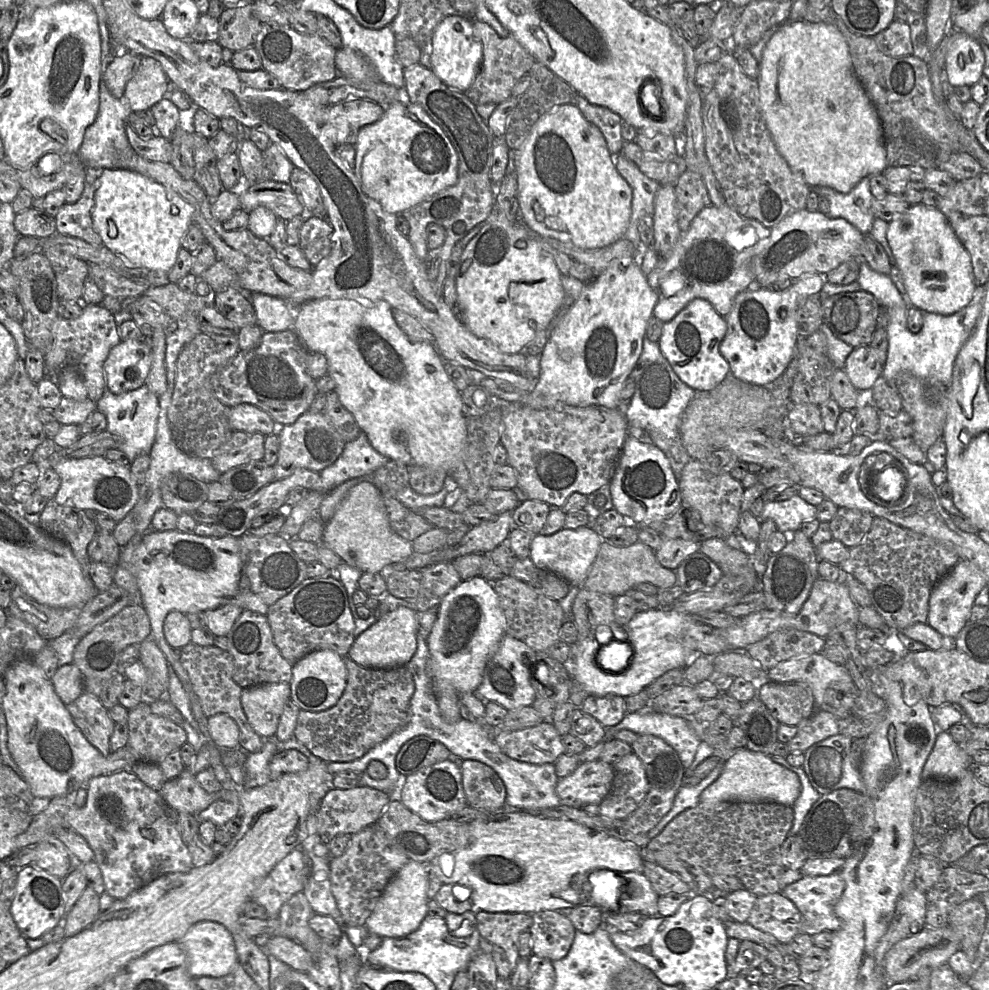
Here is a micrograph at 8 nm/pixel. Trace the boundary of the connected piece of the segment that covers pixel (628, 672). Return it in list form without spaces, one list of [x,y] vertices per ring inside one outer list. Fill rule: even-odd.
[[[662,606],[656,609],[639,611],[623,628],[627,635],[627,642],[632,648],[632,657],[627,667],[619,672],[605,671],[597,662],[597,655],[601,644],[595,635],[590,634],[579,643],[579,656],[575,659],[569,658],[563,664],[572,680],[580,685],[588,695],[606,696],[619,695],[626,698],[629,695],[637,694],[645,689],[656,678],[674,668],[686,667],[697,655],[692,648],[691,638],[688,637],[688,630],[697,622],[698,617],[689,613],[681,612],[672,606]]]

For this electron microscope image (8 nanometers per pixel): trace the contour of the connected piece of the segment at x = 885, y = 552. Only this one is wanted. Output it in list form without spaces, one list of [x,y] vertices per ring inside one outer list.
[[[874,517],[866,538],[861,544],[851,547],[849,557],[839,565],[844,574],[851,574],[867,588],[872,599],[872,606],[887,624],[902,631],[917,623],[927,623],[929,599],[934,586],[960,561],[959,555],[952,547],[896,525],[885,518]]]

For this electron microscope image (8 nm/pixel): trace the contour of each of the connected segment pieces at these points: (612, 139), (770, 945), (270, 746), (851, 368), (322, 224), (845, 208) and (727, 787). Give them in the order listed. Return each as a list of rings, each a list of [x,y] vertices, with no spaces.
[[[580,94],[576,106],[586,120],[601,130],[610,153],[613,156],[619,155],[624,144],[621,135],[621,117],[606,107],[591,104],[586,97]]]
[[[732,921],[723,923],[725,925],[726,933],[729,938],[735,938],[739,941],[752,941],[755,942],[769,951],[779,951],[784,957],[796,958],[796,954],[791,950],[789,944],[782,944],[777,941],[772,935],[764,933],[748,922],[739,923]]]
[[[265,739],[259,751],[248,753],[245,761],[245,783],[243,788],[262,786],[270,781],[269,763],[271,758],[278,752],[275,739]]]
[[[870,345],[855,347],[846,359],[844,370],[855,388],[868,393],[881,377],[883,365]]]
[[[306,215],[300,229],[299,247],[315,267],[331,251],[333,227],[326,217]]]
[[[869,177],[863,178],[849,193],[825,186],[811,187],[811,191],[828,199],[829,217],[843,218],[864,235],[870,234],[875,219],[872,210],[875,198],[871,193]]]
[[[745,747],[733,751],[721,760],[725,760],[724,769],[719,778],[704,789],[700,802],[771,801],[792,807],[801,793],[798,775],[774,762],[770,755]]]

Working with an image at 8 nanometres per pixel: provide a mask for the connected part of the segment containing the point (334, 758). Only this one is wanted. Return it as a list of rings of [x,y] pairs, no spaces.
[[[348,656],[344,657],[344,662],[347,684],[337,704],[319,712],[301,710],[294,730],[295,738],[325,762],[347,762],[361,758],[411,719],[410,705],[415,683],[406,665],[366,668]]]

